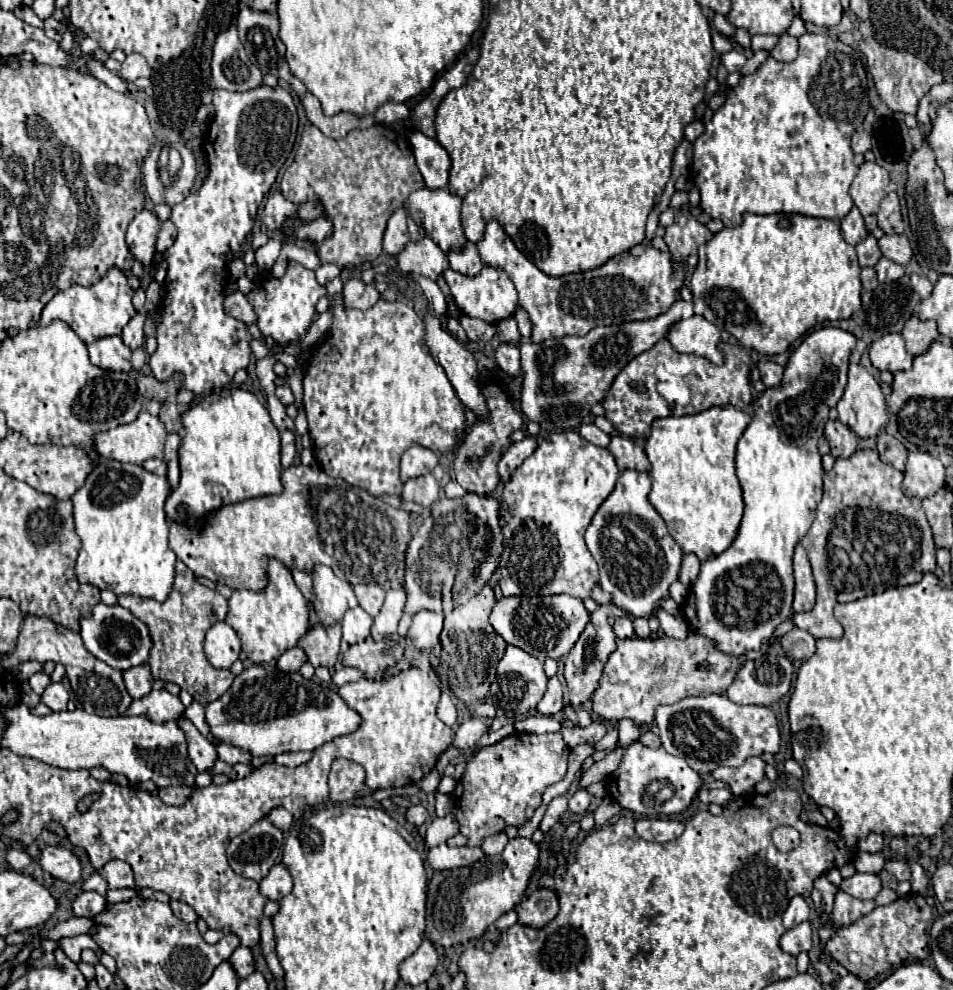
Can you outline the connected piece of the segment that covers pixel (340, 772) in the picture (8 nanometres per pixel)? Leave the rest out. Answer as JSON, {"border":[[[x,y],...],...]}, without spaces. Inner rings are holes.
{"border":[[[339,758],[331,766],[329,774],[329,802],[351,802],[355,798],[371,796],[375,790],[367,786],[365,770],[345,758]]]}

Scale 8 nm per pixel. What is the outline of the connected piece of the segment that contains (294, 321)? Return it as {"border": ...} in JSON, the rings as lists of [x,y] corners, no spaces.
{"border":[[[287,262],[285,274],[281,278],[267,276],[261,282],[255,282],[255,286],[249,294],[245,294],[245,298],[257,314],[257,328],[261,330],[261,334],[273,338],[279,346],[287,346],[289,342],[301,340],[305,336],[313,318],[317,316],[315,304],[325,294],[327,290],[317,282],[313,270],[307,270],[299,262]]]}

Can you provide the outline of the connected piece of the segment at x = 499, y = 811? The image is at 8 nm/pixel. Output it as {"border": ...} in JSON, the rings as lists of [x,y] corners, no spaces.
{"border":[[[513,732],[501,742],[493,746],[485,746],[479,752],[473,754],[473,758],[467,762],[465,776],[457,782],[457,788],[451,794],[451,812],[455,820],[461,826],[461,834],[469,838],[467,846],[479,846],[485,836],[501,832],[505,826],[521,826],[525,820],[533,816],[533,812],[539,808],[543,792],[547,786],[559,782],[565,778],[567,772],[567,756],[571,748],[563,742],[563,736],[559,732],[555,734],[519,734]]]}

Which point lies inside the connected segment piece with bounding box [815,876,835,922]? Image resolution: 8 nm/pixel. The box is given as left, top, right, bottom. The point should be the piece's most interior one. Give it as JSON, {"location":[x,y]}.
{"location":[821,883]}

